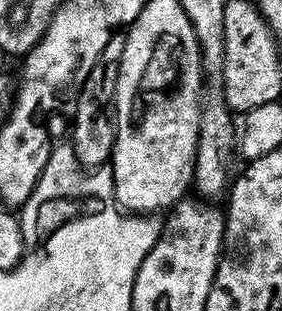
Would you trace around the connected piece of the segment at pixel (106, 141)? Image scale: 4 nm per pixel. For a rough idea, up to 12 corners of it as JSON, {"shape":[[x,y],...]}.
{"shape":[[115,33],[74,99],[69,145],[84,168],[108,165],[125,37]]}

